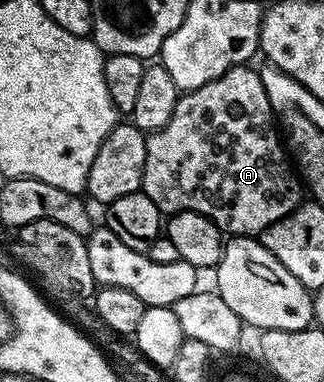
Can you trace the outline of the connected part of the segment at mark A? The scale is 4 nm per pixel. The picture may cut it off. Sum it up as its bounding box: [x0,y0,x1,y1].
[141,64,305,236]

